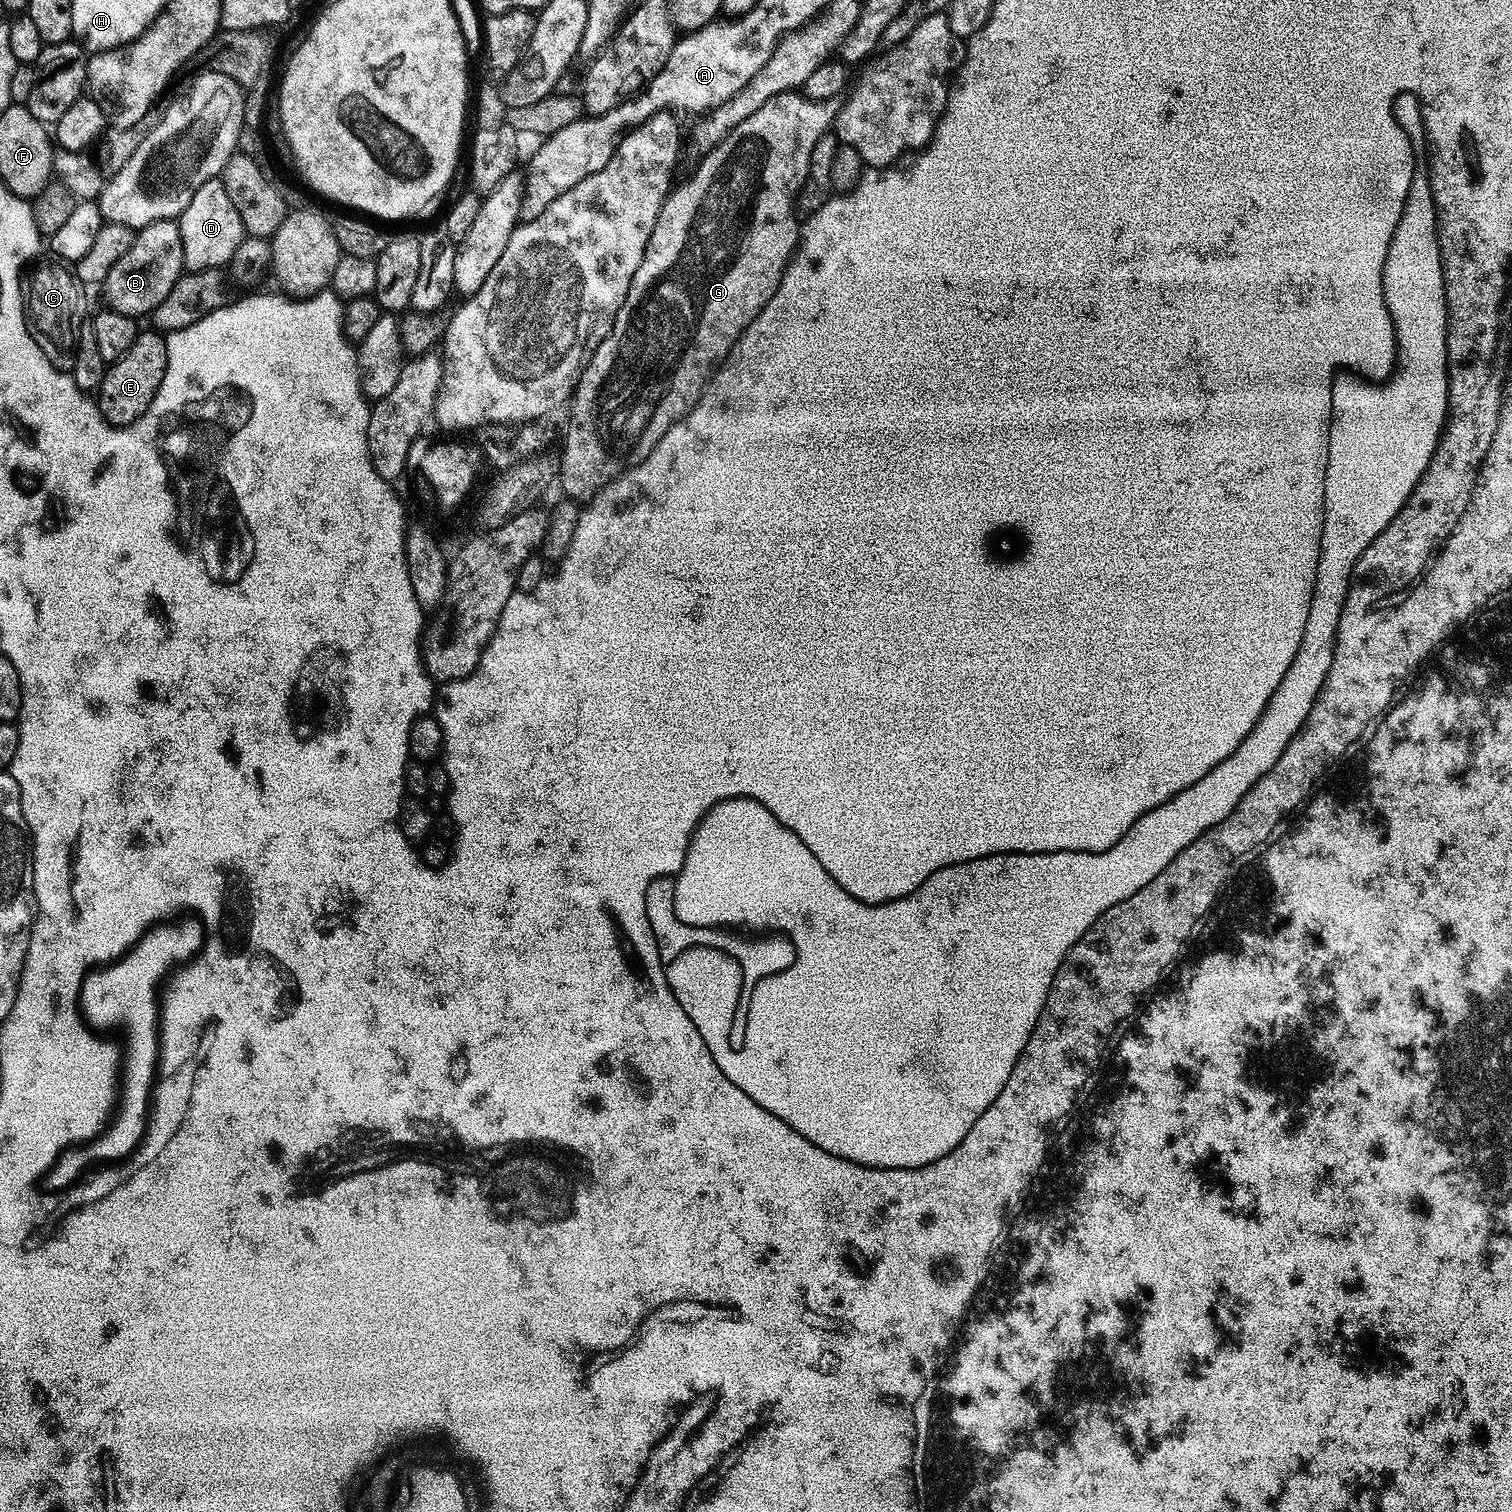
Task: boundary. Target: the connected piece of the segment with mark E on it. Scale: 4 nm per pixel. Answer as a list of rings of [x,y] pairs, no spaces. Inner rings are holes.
[[[137,331],[134,342],[122,358],[111,361],[104,369],[104,377],[99,388],[95,389],[94,399],[100,408],[100,414],[108,425],[114,428],[130,426],[154,402],[154,394],[158,394],[158,386],[162,386],[162,378],[166,374],[166,339],[159,331]]]

